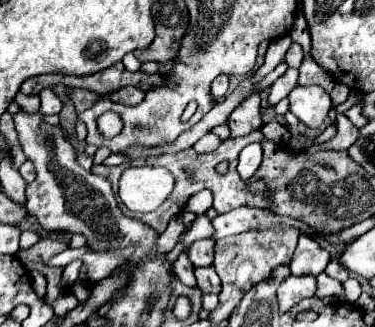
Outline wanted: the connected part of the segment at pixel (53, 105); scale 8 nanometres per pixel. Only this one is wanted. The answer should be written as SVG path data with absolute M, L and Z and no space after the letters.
M47 87L47 89L43 89L41 93L39 93L39 99L41 99L41 113L43 115L53 115L53 113L59 113L61 111L61 101L59 101L59 97L53 93L53 89L51 87Z

